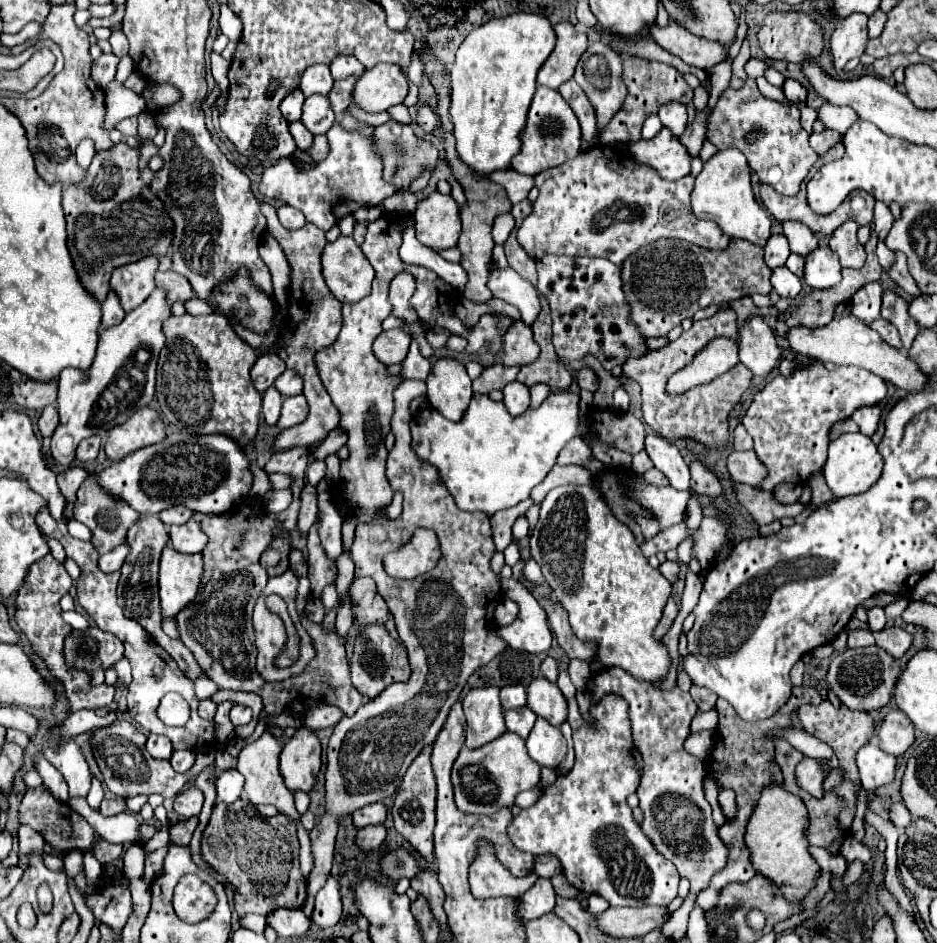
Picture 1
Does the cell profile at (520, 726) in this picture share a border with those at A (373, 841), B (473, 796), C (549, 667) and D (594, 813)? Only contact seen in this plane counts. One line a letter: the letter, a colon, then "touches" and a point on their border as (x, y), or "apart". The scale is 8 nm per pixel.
A: apart
B: touches (516, 734)
C: apart
D: apart

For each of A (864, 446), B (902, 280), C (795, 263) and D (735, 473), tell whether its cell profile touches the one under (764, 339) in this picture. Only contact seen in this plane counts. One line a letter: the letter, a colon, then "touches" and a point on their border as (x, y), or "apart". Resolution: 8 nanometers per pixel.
A: apart
B: apart
C: apart
D: apart

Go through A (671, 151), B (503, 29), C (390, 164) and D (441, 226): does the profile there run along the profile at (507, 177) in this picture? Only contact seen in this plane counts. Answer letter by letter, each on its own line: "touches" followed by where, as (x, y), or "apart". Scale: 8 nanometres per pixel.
A: apart
B: touches (498, 170)
C: apart
D: apart

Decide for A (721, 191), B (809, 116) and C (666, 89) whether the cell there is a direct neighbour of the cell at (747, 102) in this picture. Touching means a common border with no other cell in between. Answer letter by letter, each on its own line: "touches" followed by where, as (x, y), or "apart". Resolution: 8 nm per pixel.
A: touches (740, 152)
B: touches (801, 125)
C: apart

